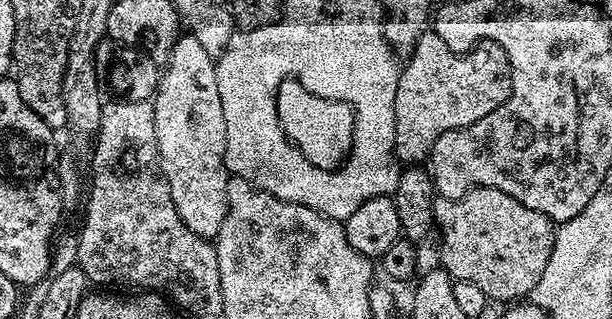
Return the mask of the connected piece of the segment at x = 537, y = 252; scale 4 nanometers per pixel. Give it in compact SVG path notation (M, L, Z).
M482 188L471 189L458 199L437 196L434 215L440 234L440 263L454 282L474 283L492 303L519 302L538 287L556 238L557 226L549 217L530 211L506 191Z

